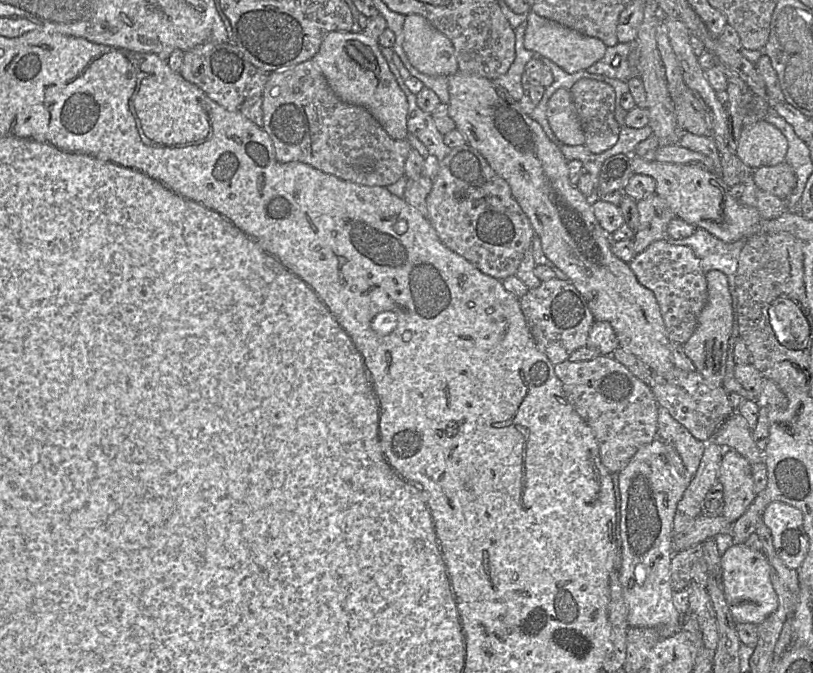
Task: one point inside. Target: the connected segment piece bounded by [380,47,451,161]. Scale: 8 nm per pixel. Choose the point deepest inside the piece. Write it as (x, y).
(419, 124)

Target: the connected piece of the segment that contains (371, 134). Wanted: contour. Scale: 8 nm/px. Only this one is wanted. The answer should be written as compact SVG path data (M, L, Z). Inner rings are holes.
M311 60L270 74L261 99L262 129L271 138L278 162L303 163L369 186L386 187L404 176L411 149L407 139L392 139L367 109L340 100Z

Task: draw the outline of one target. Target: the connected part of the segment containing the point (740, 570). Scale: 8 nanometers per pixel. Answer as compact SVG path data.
M734 543L721 556L721 580L734 621L759 625L778 607L778 596L770 580L770 566L762 551Z

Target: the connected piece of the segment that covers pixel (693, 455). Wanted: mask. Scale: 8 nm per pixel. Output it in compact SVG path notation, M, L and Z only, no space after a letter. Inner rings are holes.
M659 406L657 414L657 437L665 444L671 444L681 457L687 476L697 472L707 442L697 440L669 412Z

